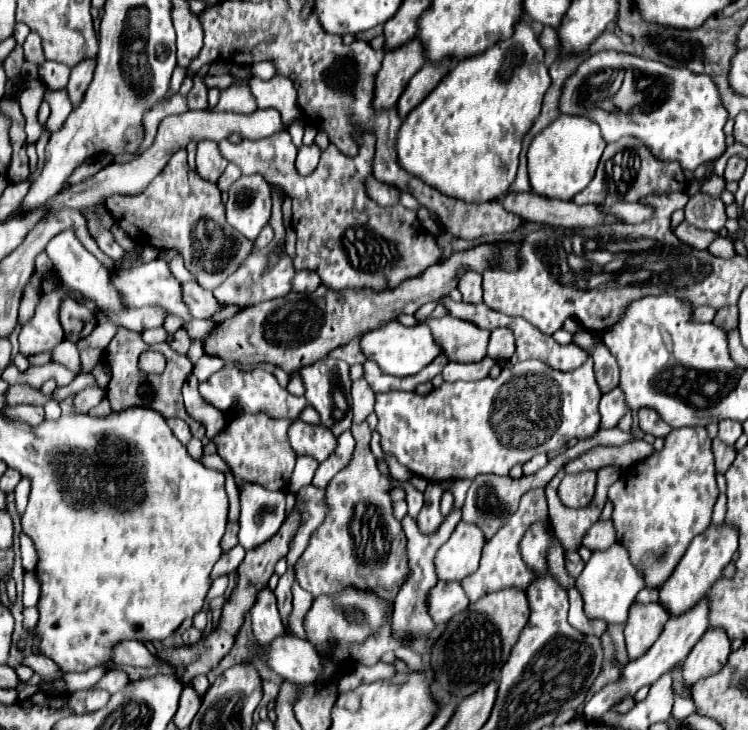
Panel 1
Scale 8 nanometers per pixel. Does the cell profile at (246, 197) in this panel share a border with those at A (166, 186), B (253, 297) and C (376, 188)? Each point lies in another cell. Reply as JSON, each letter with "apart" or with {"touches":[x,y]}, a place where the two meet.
{"A":{"touches":[234,227]},"B":{"touches":[271,205]},"C":"apart"}

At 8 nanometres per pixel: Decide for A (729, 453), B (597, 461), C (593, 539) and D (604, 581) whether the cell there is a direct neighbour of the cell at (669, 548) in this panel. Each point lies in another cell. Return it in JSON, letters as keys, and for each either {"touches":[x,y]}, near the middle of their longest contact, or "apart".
{"A":{"touches":[714,456]},"B":{"touches":[637,462]},"C":{"touches":[615,529]},"D":{"touches":[630,556]}}

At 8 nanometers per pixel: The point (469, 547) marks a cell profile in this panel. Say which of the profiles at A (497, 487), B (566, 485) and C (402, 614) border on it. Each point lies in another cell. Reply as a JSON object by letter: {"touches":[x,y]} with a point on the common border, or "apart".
{"A":{"touches":[475,526]},"B":"apart","C":{"touches":[438,549]}}

